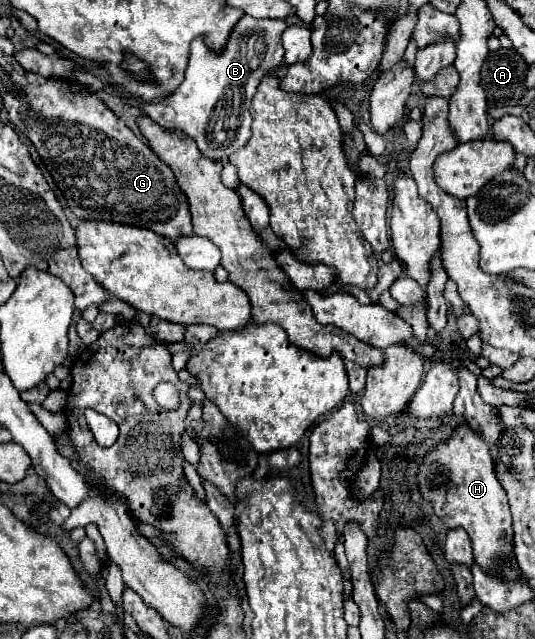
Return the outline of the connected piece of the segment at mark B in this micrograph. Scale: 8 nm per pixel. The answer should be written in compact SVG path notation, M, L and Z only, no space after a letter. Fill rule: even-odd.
M244 16L236 30L232 30L226 50L216 54L204 46L204 40L196 38L190 44L188 68L184 82L176 92L158 102L146 102L142 108L146 114L166 130L182 132L198 144L198 150L212 160L228 160L232 152L242 148L252 136L250 100L266 74L274 74L284 64L282 32L284 20L256 20ZM226 122L226 130L224 124Z

